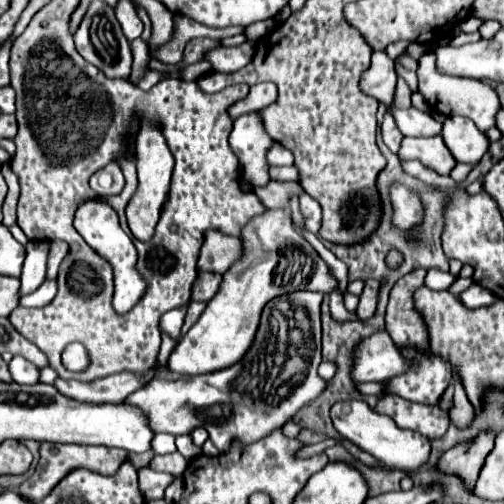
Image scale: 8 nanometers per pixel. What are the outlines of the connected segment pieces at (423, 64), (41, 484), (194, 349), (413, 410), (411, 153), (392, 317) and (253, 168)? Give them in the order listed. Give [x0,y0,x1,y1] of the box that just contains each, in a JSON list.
[[418,51,500,133],[18,443,128,501],[166,209,338,375],[374,395,448,439],[398,135,456,175],[386,269,428,347],[230,113,274,187]]

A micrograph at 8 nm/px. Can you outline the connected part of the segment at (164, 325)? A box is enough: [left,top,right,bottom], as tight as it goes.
[160,307,186,339]

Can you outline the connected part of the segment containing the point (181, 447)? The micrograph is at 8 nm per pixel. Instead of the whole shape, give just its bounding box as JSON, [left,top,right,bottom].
[175,434,202,461]

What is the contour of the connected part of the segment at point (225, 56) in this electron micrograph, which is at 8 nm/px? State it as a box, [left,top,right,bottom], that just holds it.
[206,41,254,73]

